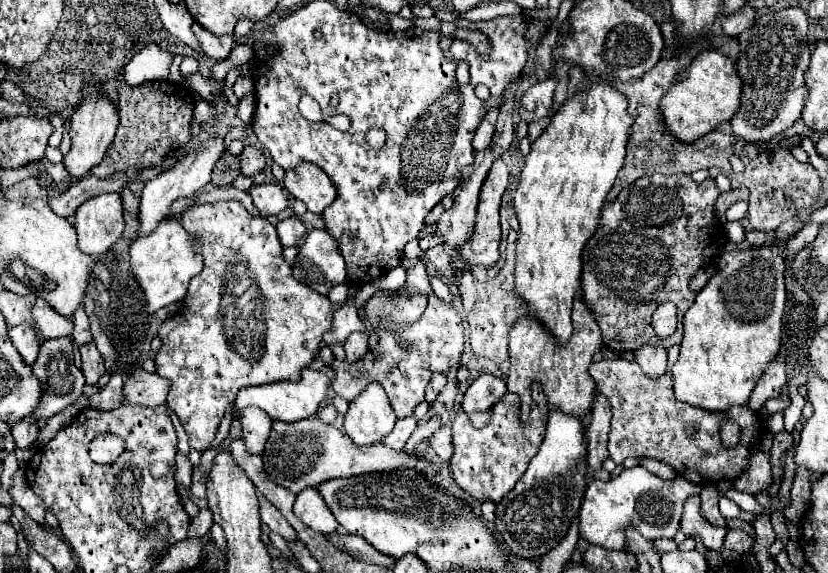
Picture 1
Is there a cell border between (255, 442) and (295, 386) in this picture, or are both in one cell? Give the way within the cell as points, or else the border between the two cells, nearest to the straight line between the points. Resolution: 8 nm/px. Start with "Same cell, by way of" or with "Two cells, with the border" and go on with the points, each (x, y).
Two cells, with the border (240, 412), (242, 412), (244, 409), (247, 409), (248, 407), (254, 406), (260, 408), (262, 411), (265, 411), (274, 421)

